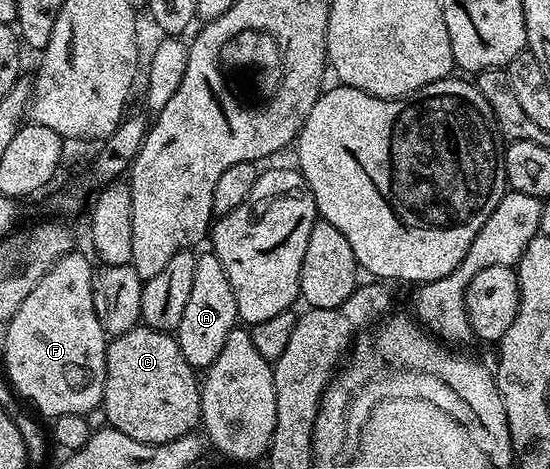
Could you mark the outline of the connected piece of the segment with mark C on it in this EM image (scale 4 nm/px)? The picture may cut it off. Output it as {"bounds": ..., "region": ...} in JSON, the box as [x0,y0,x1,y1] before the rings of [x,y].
{"bounds":[100,323,202,443],"region":[[[139,323],[113,338],[106,347],[106,382],[100,409],[110,420],[109,428],[124,431],[140,443],[168,443],[197,430],[202,415],[200,381],[184,359],[177,336]]]}

